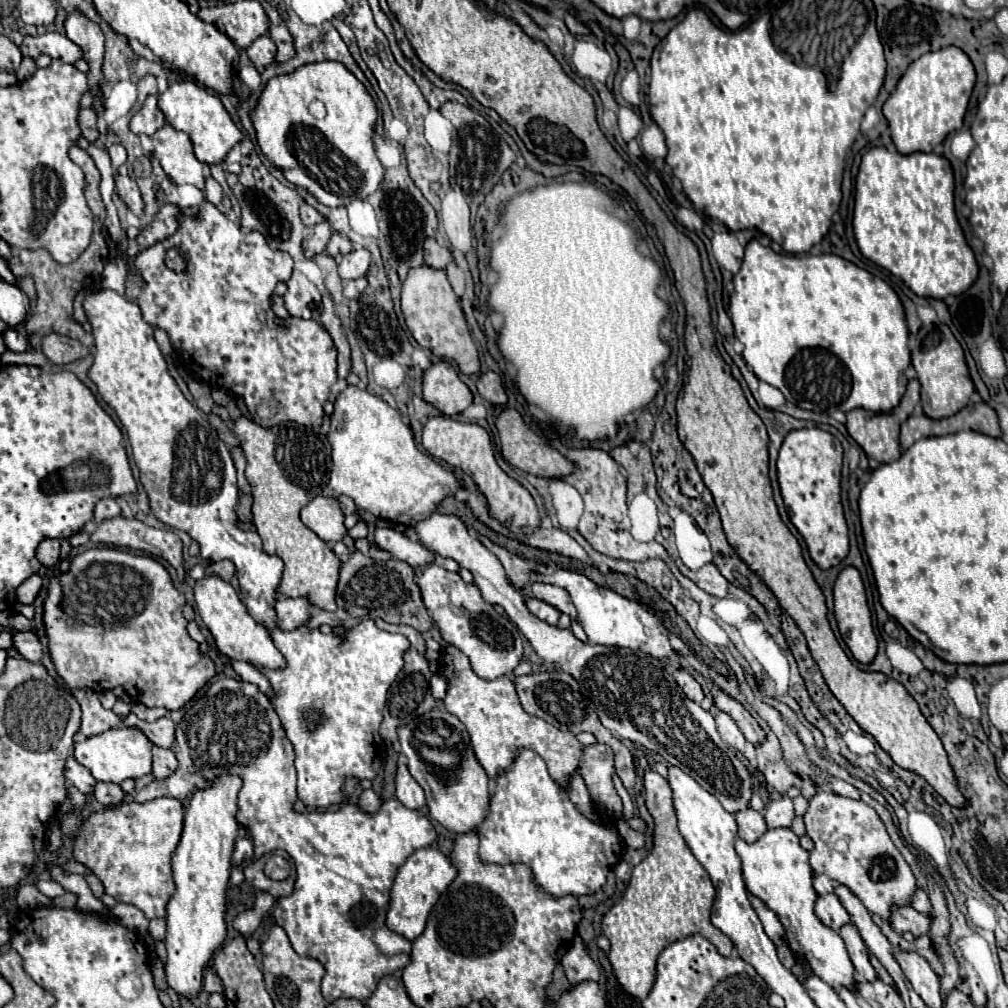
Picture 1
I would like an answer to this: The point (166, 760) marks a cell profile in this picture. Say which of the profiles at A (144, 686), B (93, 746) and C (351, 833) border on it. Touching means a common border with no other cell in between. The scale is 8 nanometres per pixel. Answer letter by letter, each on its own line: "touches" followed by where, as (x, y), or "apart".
A: apart
B: touches (151, 759)
C: touches (176, 767)

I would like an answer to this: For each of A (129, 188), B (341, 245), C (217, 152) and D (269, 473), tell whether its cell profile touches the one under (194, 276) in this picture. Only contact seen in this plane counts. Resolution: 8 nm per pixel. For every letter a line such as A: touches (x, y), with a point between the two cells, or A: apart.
A: apart
B: apart
C: apart
D: touches (285, 421)

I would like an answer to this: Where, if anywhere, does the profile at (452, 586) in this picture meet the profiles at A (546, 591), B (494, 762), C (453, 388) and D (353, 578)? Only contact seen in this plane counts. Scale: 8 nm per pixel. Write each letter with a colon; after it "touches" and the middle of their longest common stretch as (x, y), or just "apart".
A: apart
B: touches (472, 667)
C: apart
D: touches (423, 600)

